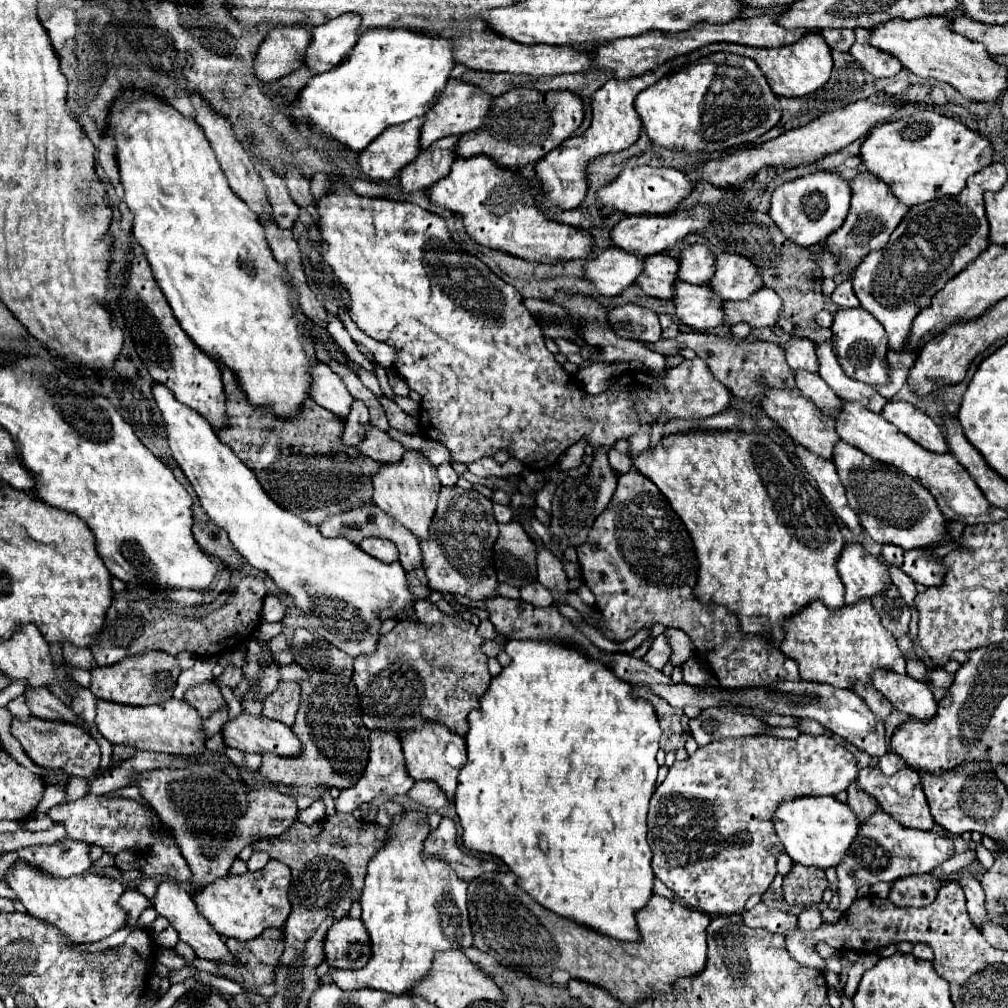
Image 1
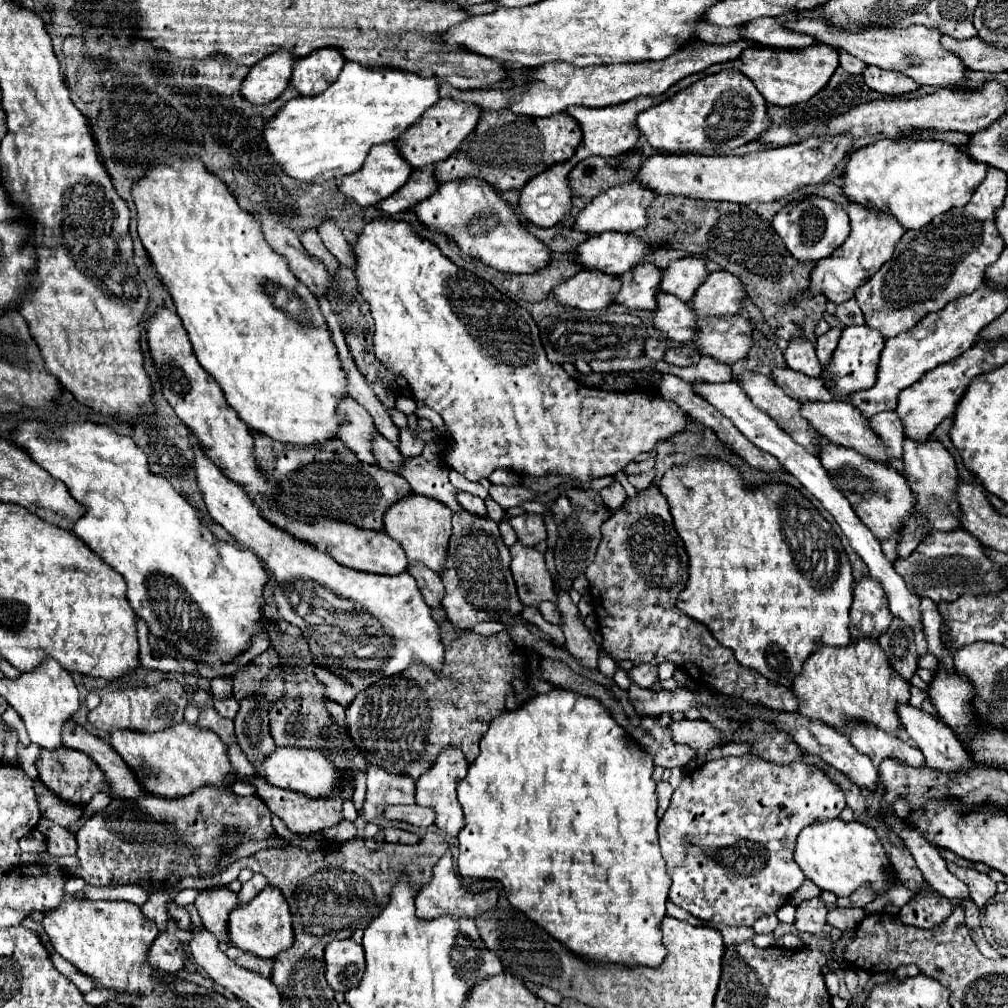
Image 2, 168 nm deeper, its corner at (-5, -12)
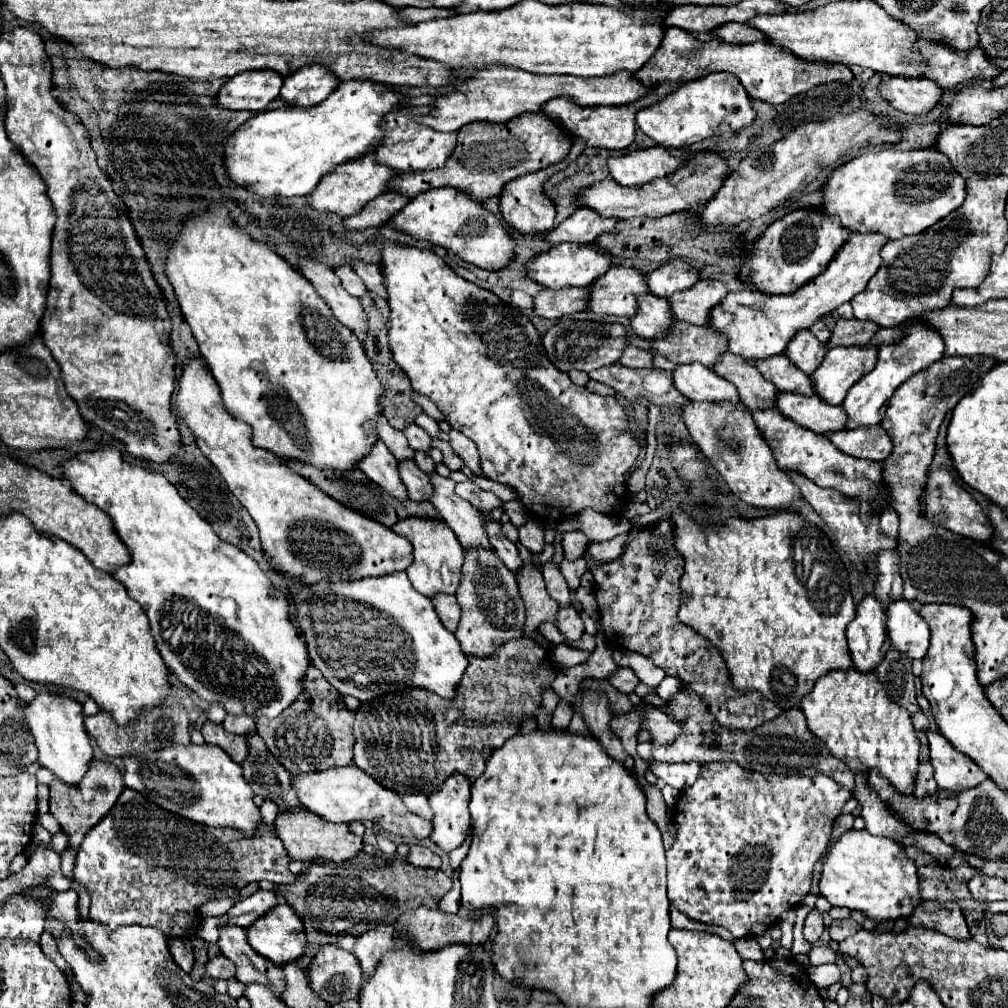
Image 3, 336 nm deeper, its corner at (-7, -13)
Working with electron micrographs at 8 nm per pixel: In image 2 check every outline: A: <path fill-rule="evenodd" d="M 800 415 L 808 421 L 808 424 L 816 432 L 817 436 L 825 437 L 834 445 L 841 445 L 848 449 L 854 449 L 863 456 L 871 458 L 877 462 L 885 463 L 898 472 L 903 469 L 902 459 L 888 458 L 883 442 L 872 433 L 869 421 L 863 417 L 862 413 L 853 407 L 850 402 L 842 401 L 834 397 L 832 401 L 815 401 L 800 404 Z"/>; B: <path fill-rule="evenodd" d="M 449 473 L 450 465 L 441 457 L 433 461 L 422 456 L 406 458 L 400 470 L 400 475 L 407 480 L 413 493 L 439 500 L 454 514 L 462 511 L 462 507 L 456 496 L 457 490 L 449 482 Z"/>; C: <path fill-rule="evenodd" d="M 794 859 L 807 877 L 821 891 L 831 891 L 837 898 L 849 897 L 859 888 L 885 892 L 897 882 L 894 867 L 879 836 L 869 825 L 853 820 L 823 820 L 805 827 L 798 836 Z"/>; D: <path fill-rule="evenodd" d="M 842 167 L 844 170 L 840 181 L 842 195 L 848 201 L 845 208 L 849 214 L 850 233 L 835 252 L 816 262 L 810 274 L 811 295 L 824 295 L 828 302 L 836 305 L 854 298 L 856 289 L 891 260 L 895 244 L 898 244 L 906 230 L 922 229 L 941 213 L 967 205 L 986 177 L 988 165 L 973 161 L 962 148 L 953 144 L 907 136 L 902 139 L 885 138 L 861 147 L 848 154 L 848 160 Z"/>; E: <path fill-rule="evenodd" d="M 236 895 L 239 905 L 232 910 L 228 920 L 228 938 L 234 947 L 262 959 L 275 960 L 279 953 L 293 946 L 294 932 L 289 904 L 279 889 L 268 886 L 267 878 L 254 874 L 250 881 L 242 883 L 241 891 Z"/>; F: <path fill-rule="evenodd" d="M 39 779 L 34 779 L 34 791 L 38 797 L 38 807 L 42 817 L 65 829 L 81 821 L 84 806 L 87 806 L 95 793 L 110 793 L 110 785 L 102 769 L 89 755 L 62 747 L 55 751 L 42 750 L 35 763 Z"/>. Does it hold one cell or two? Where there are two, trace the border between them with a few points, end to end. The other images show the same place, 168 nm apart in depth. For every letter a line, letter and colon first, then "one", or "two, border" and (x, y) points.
A: one
B: one
C: one
D: two, border (848, 204), (861, 204), (871, 210), (884, 212), (892, 216), (905, 230)
E: two, border (268, 886), (265, 886), (246, 904), (239, 905)
F: two, border (38, 779), (61, 800), (66, 803), (83, 806)

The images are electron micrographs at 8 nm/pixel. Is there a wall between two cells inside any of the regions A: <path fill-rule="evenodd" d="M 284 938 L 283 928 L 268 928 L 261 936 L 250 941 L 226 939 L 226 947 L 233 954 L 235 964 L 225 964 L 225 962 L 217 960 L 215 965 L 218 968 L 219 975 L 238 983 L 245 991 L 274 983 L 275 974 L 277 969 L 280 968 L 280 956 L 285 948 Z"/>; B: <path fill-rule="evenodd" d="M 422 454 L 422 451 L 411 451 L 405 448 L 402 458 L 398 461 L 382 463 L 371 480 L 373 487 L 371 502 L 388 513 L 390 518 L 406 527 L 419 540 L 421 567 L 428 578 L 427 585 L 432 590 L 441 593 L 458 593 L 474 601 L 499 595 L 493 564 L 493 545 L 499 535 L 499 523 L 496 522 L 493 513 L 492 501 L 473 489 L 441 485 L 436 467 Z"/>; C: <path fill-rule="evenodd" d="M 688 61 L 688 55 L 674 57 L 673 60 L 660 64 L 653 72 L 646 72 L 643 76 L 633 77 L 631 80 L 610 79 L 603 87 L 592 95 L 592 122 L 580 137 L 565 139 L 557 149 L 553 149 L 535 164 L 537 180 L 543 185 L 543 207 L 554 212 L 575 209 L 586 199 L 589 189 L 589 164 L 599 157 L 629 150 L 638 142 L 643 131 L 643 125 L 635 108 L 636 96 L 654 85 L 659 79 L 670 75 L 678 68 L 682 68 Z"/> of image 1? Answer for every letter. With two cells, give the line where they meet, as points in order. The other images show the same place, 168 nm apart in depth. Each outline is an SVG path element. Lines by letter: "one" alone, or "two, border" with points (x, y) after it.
A: one
B: two, border (442, 485), (434, 512), (430, 517), (428, 535), (424, 539), (419, 540)
C: one

